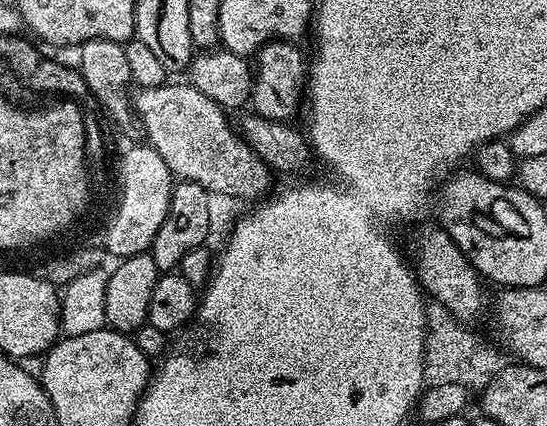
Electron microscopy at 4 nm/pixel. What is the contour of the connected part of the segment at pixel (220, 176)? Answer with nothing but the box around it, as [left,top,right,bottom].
[132,83,271,199]

